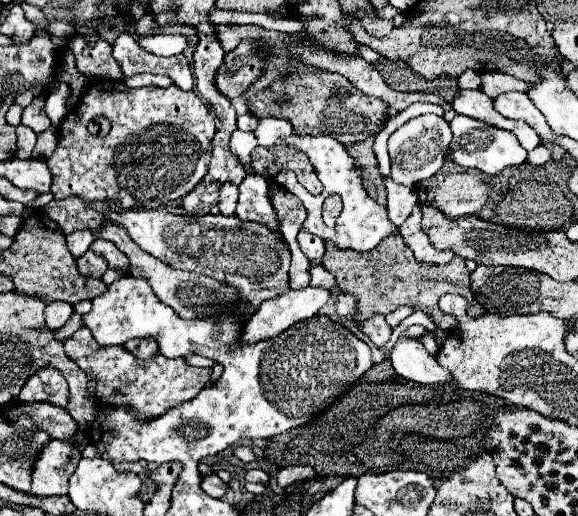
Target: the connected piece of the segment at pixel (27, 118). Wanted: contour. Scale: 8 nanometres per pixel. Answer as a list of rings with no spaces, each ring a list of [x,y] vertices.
[[[44,96],[34,100],[34,104],[30,104],[28,108],[24,108],[22,124],[28,126],[30,130],[34,130],[36,134],[40,134],[40,132],[44,132],[44,130],[48,130],[52,126],[50,118],[44,112]]]

